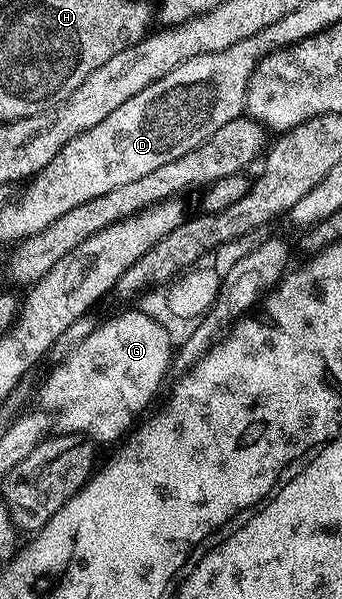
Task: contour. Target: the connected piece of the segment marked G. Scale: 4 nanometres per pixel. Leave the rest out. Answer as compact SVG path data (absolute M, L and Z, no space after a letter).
M122 313L99 329L90 329L76 351L52 369L41 404L47 410L62 412L61 428L67 433L83 434L95 443L121 442L121 437L131 432L130 424L138 413L149 407L171 369L172 342L168 331L147 313Z

